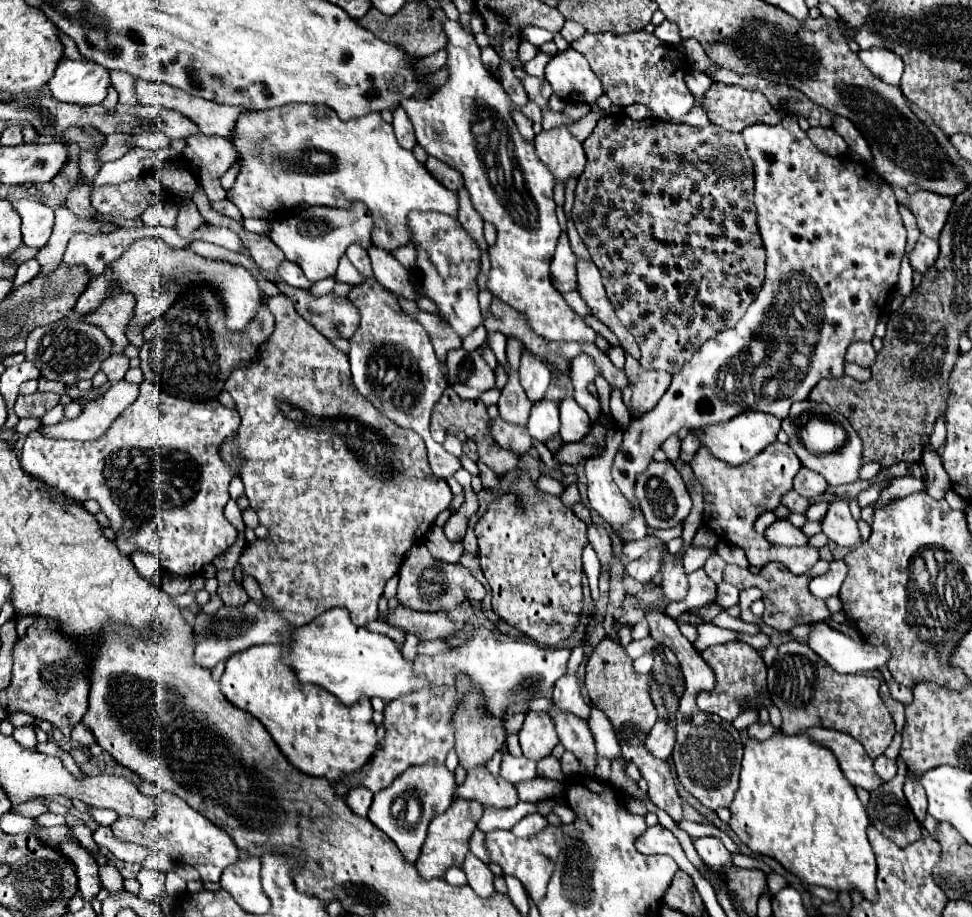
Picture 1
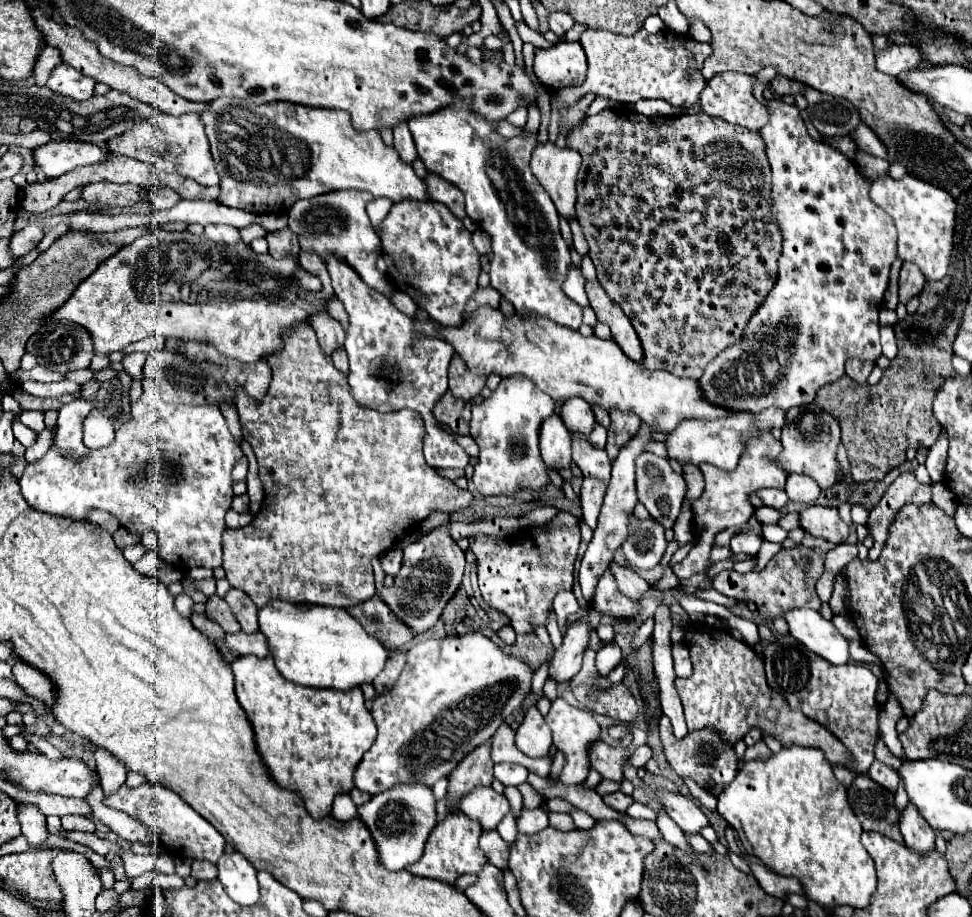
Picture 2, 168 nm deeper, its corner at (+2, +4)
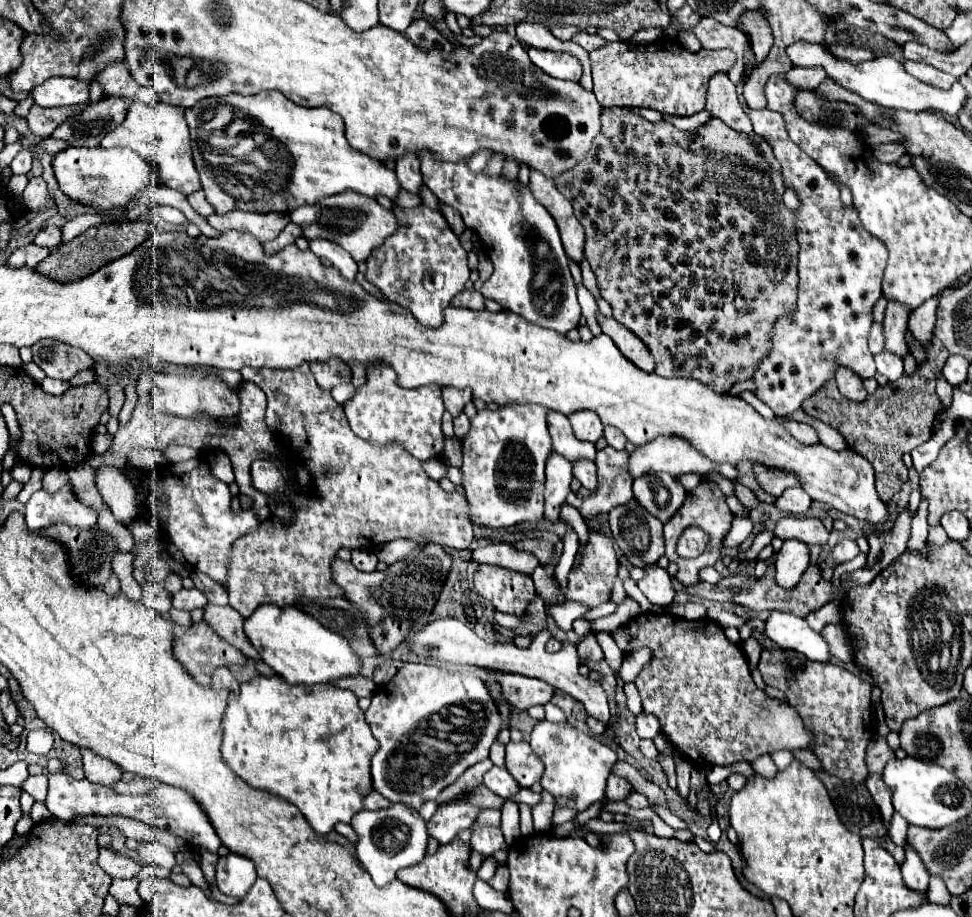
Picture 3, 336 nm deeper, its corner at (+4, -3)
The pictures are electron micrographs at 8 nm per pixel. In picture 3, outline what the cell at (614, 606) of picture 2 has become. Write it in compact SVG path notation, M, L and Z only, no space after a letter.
M558 601L554 607L548 609L548 615L556 619L556 625L564 631L568 631L574 623L574 619L584 617L590 611L590 607L584 607L582 603L572 603L572 601Z

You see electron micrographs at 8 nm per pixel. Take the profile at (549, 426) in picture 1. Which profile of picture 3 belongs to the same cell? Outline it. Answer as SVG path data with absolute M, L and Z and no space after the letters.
M552 453L546 463L546 519L558 519L558 511L566 501L572 477L572 463L568 463L568 459L564 459L562 455Z

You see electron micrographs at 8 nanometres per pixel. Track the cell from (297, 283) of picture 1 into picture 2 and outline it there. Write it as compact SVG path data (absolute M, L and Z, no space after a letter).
M290 228L266 234L266 242L268 242L268 254L276 260L284 258L286 254L298 256L298 250L300 250L298 236L294 236L294 232Z

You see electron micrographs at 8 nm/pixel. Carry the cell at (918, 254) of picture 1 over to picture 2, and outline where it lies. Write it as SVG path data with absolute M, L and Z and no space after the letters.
M904 264L900 270L898 288L900 288L900 302L902 304L906 304L914 296L920 296L922 288L924 288L922 272L918 272L918 268L914 268L914 264Z

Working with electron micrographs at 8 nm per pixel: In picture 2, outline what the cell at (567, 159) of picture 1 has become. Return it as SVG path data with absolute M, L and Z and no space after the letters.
M548 142L544 146L536 146L530 160L530 170L542 184L542 188L550 194L558 214L566 220L576 218L576 174L582 158L576 150L558 148Z

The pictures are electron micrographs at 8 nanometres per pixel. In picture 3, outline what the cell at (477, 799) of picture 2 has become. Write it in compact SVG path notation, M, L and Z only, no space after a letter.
M484 825L480 829L474 829L470 835L470 847L482 855L492 855L500 849L504 849L504 835L500 827Z

